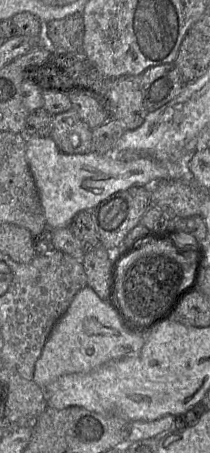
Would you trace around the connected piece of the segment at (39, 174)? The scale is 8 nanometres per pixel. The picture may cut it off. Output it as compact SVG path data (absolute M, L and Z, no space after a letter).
M50 136L26 137L26 159L49 229L69 227L78 212L93 210L111 195L131 186L151 186L159 180L167 179L194 182L187 167L187 159L158 161L149 156L140 156L125 160L113 153L99 154L94 151L66 154L58 149Z

